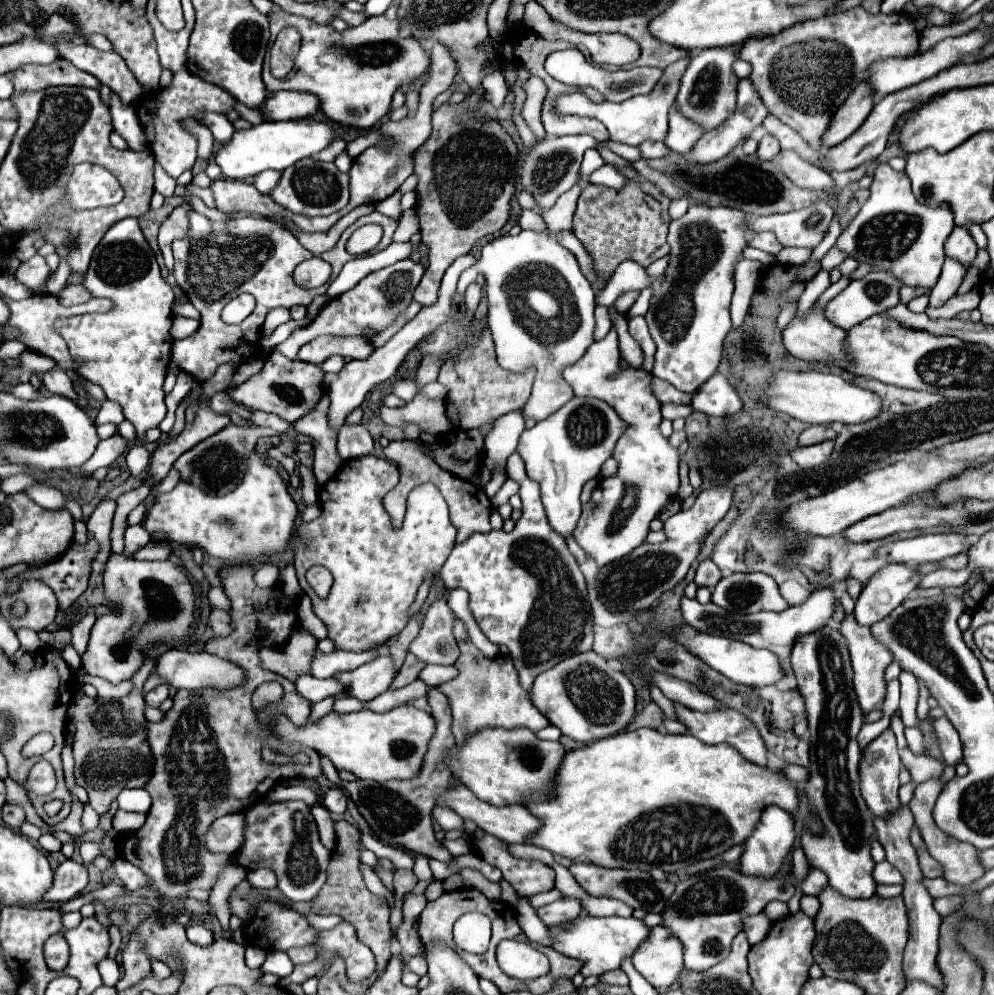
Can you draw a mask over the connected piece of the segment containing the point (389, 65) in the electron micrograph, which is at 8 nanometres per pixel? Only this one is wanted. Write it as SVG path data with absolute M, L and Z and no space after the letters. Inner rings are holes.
M391 5L383 15L369 17L363 25L351 27L343 33L335 31L331 25L317 25L313 21L307 21L305 17L295 17L283 11L271 11L269 13L271 33L275 35L285 25L293 25L299 29L303 41L297 57L293 59L295 65L283 79L275 79L269 73L269 63L263 63L263 83L267 91L277 92L280 90L305 91L319 97L319 111L333 123L355 127L355 129L371 129L375 123L379 123L391 109L391 97L395 89L411 83L415 77L427 73L429 69L429 55L415 39L401 39L399 37L399 17L397 17L397 5ZM349 109L357 109L357 115L351 115Z

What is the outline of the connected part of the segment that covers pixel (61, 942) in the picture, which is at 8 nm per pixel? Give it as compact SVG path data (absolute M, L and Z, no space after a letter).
M61 933L51 935L45 941L45 961L49 969L63 971L67 967L67 957L69 957L69 945Z

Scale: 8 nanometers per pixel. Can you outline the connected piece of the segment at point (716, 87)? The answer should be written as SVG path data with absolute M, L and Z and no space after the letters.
M743 43L697 51L697 55L691 57L691 63L681 79L681 89L677 95L679 111L697 125L703 125L703 131L715 129L715 125L721 125L735 111L735 85L739 79L733 73L733 63L739 59L741 47Z

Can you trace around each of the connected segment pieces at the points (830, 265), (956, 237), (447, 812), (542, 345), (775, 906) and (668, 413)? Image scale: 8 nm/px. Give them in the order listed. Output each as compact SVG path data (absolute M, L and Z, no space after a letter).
M831 247L831 249L827 251L827 255L821 259L821 269L831 271L831 269L835 269L839 263L843 263L845 257L847 257L847 253L841 253L841 249Z
M955 227L945 243L945 255L959 261L961 265L971 265L977 253L977 245L965 227Z
M435 807L433 815L437 819L437 823L443 827L443 831L453 831L453 829L463 829L463 821L459 821L457 813L453 813L451 809L443 809L443 807Z
M521 231L517 237L503 235L489 241L483 245L477 265L487 281L487 319L497 361L511 373L535 369L535 381L523 405L523 417L535 421L545 419L575 397L561 373L567 365L577 363L593 343L593 289L569 251L553 235L535 231Z
M769 901L765 907L765 913L775 923L775 921L785 919L789 915L789 909L787 909L787 903L783 903L783 901Z
M663 403L661 405L661 415L663 419L675 419L675 417L687 417L691 413L689 405L673 405L673 403Z

